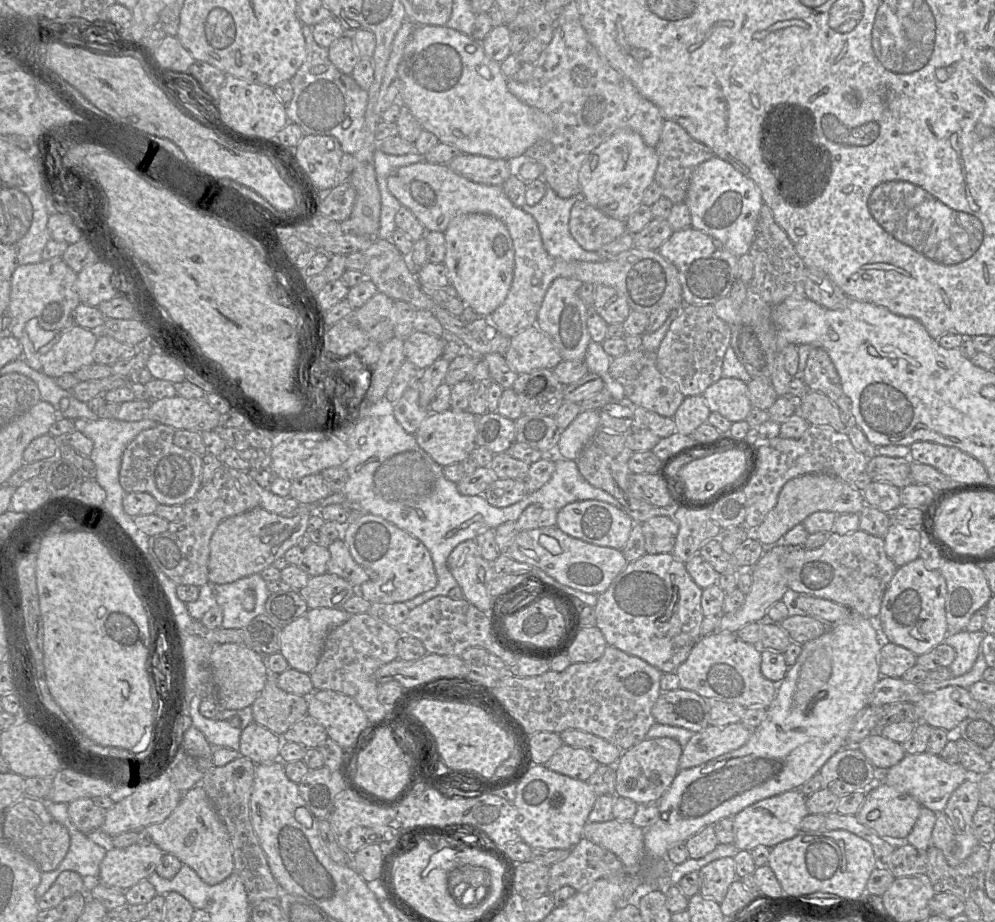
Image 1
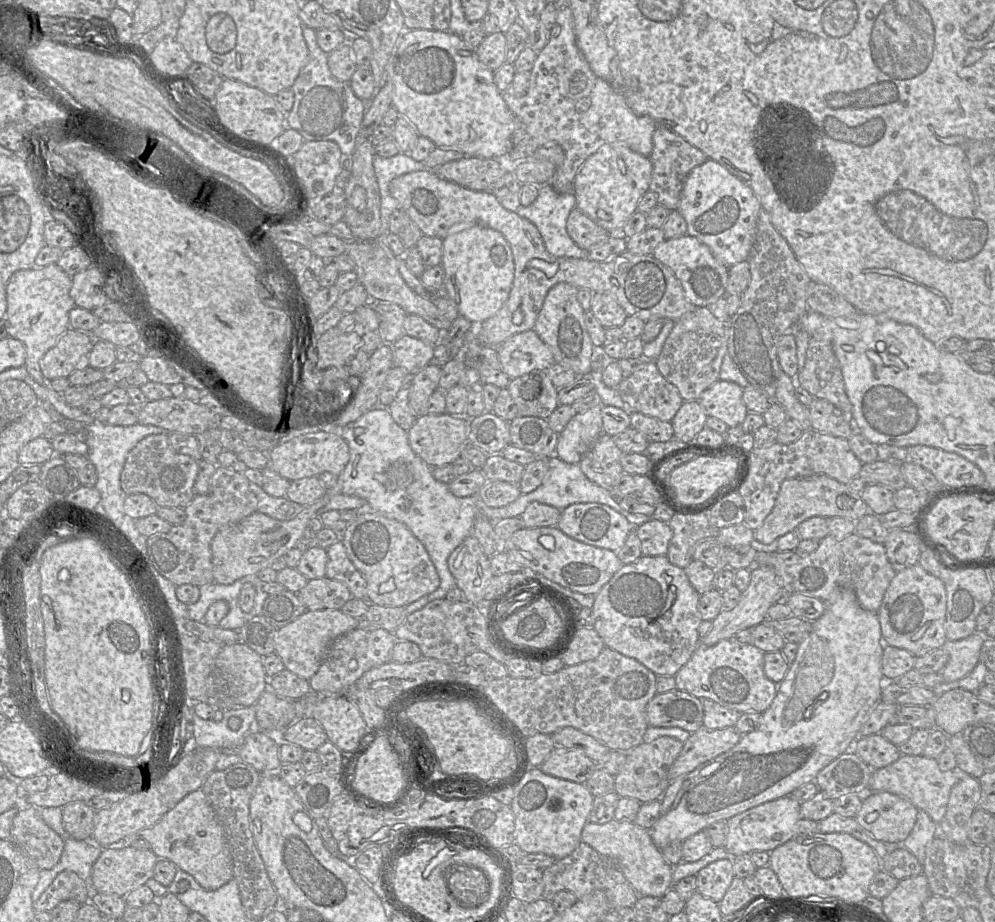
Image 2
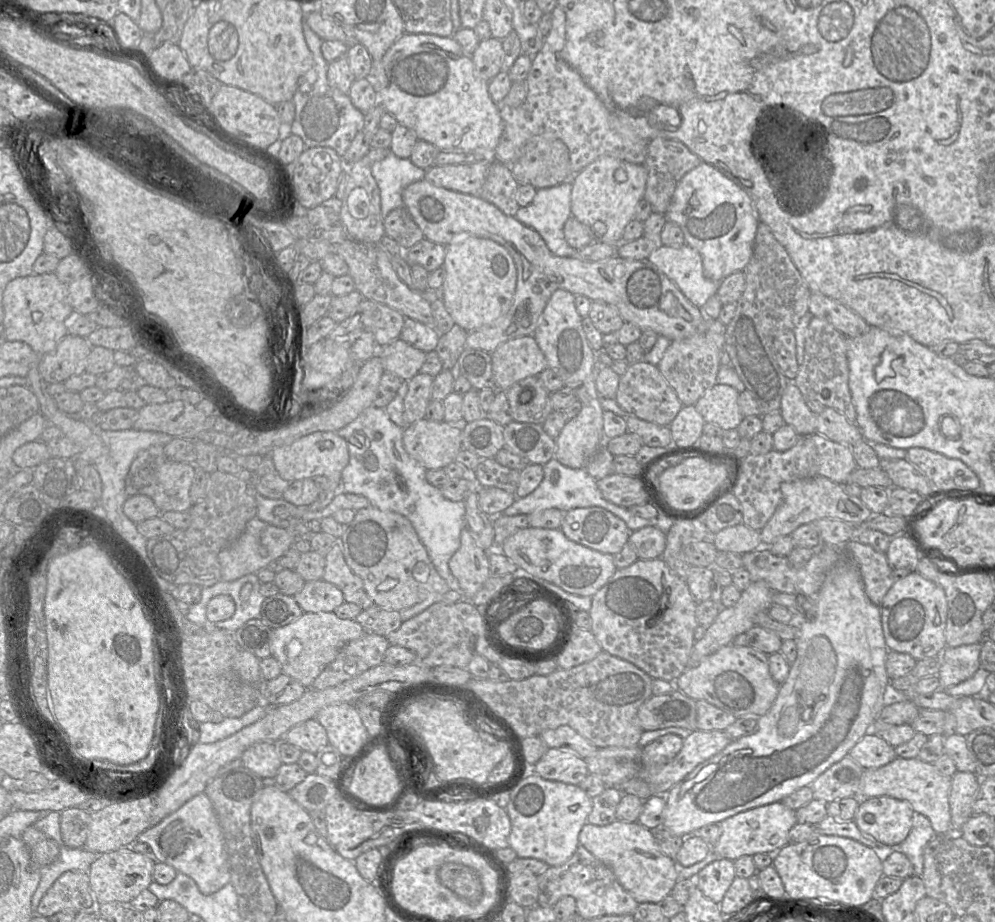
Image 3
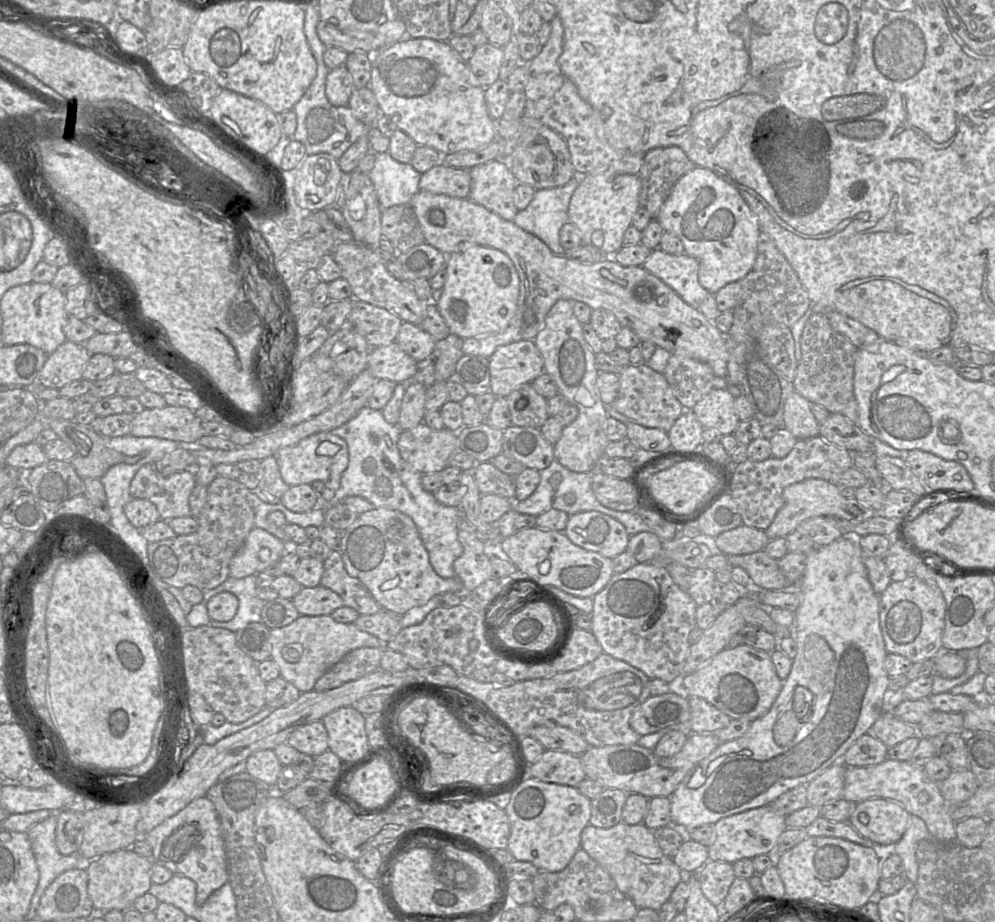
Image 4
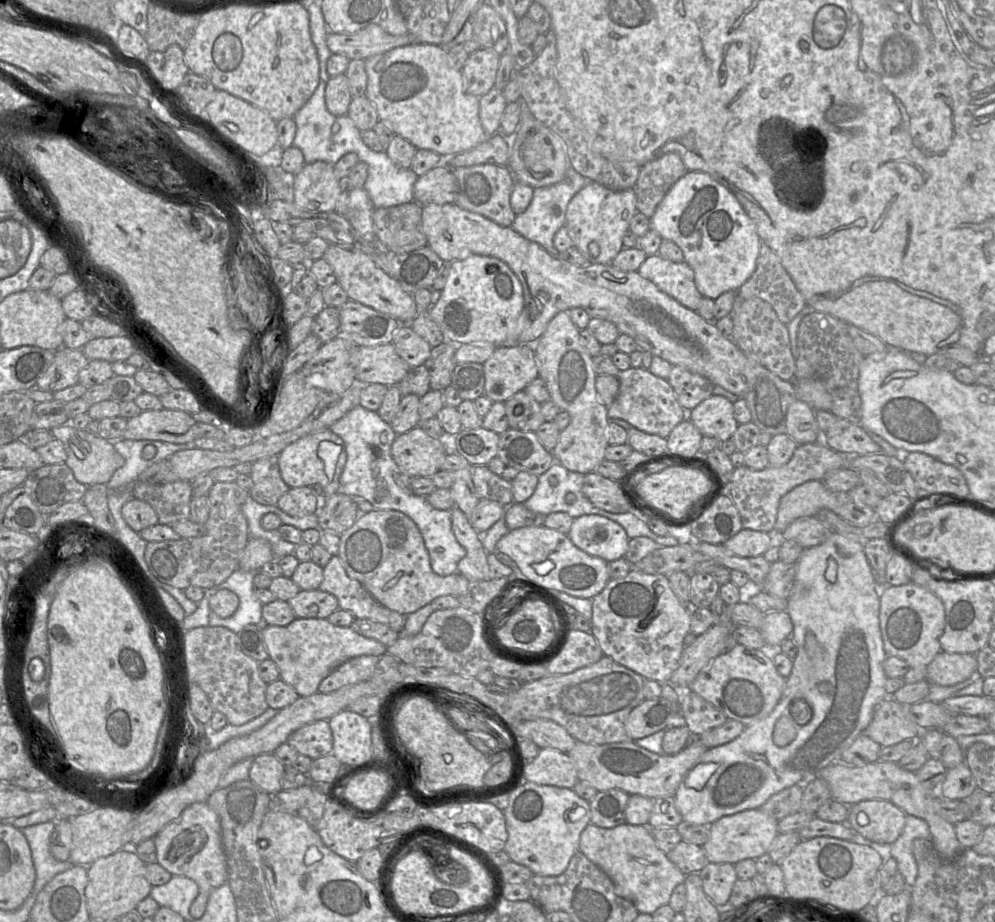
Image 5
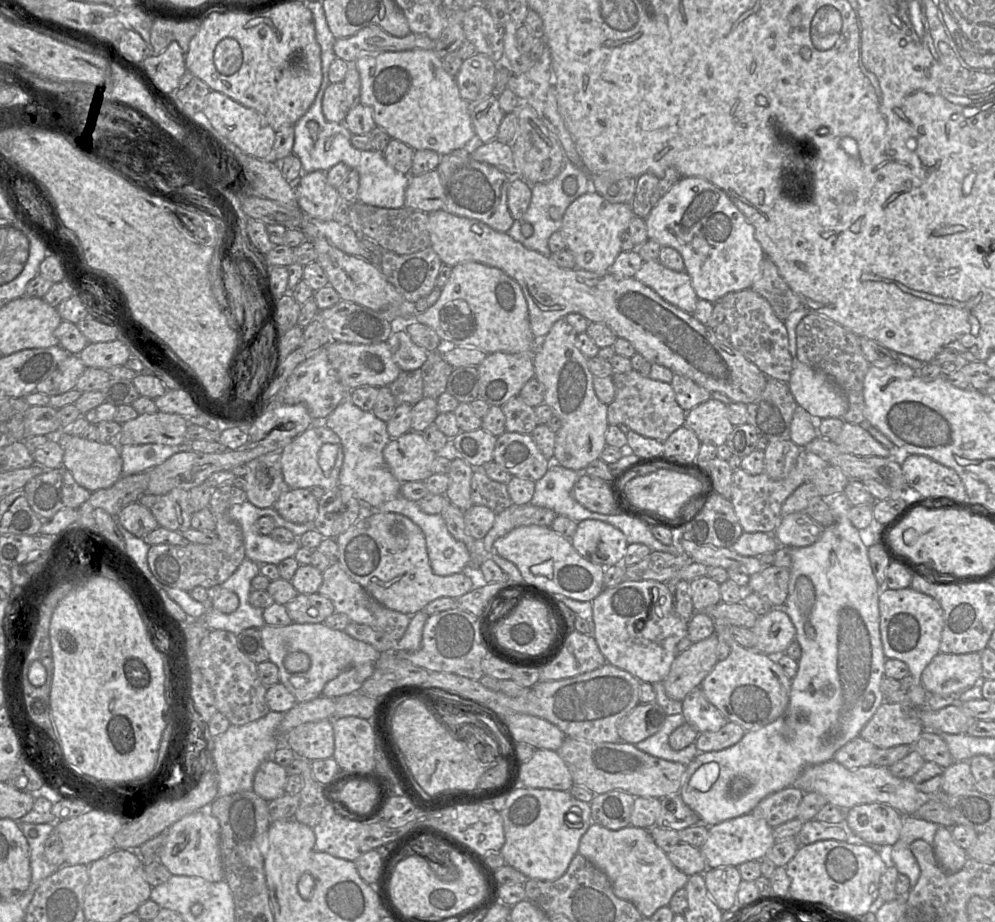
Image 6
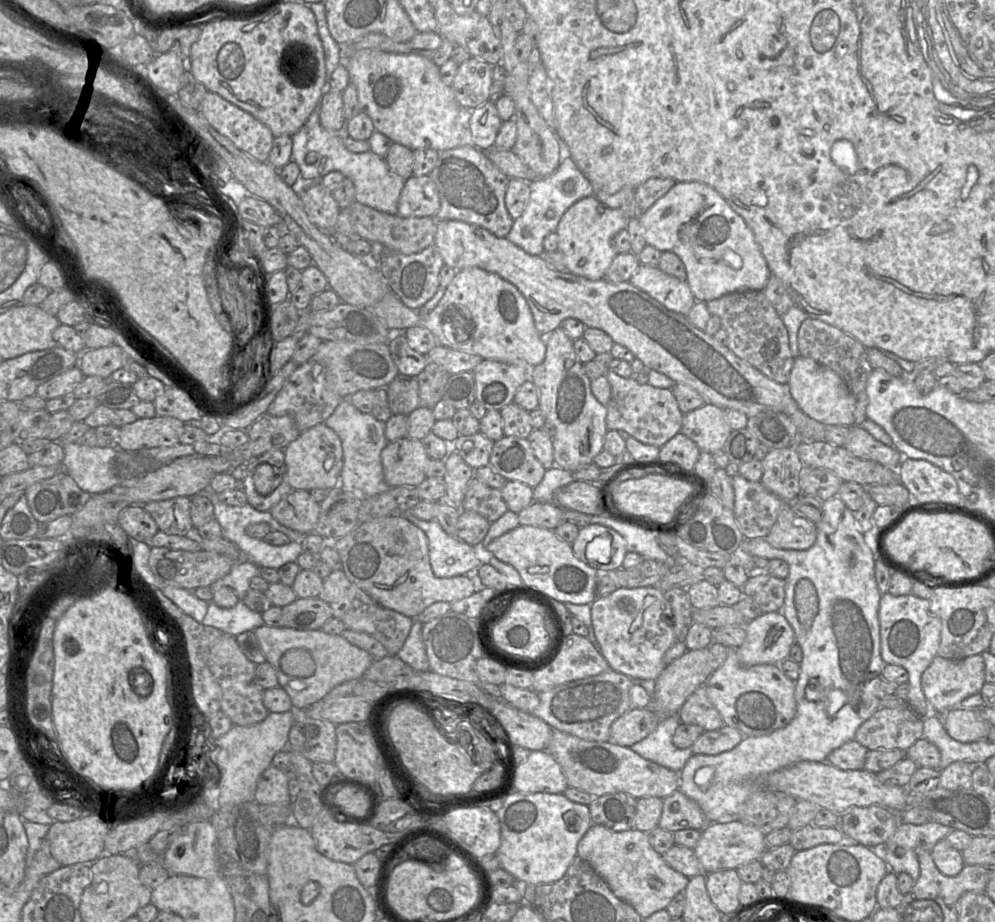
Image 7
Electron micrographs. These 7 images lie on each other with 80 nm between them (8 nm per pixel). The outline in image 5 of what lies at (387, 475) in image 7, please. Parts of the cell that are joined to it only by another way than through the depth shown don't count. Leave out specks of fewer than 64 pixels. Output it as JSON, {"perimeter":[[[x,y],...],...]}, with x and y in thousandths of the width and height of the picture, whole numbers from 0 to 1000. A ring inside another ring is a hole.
{"perimeter":[[[422,462],[399,472],[393,493],[402,511],[412,518],[434,517],[448,496],[447,478],[431,473]]]}

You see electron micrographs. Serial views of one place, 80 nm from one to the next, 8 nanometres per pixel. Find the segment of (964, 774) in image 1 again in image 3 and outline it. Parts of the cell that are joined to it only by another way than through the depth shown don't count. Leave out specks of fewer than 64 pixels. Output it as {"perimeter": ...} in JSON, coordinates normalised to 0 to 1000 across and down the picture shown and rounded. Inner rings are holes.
{"perimeter":[[[901,821],[894,828],[869,834],[864,847],[862,866],[892,863],[913,870],[919,881],[933,887],[942,906],[954,906],[957,902],[954,859],[956,843],[944,838],[938,828],[925,823],[910,823]]]}

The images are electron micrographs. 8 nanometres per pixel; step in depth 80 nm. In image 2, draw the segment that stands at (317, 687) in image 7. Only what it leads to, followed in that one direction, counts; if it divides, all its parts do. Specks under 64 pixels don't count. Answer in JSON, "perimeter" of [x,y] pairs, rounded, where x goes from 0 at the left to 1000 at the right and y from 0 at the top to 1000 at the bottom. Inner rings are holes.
{"perimeter":[[[308,662],[292,676],[278,681],[276,685],[276,708],[282,714],[286,726],[311,738],[321,726],[328,713],[332,698],[341,690],[359,681],[361,672],[347,667],[343,662]]]}

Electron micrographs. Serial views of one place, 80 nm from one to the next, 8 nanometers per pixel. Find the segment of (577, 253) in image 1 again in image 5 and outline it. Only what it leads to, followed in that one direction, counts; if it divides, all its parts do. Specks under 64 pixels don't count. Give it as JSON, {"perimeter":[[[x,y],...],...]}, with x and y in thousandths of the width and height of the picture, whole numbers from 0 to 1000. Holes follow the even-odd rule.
{"perimeter":[[[571,172],[571,182],[569,184],[568,193],[565,196],[552,202],[537,204],[536,215],[532,223],[526,231],[519,233],[514,244],[514,247],[516,247],[516,249],[518,249],[520,253],[525,255],[529,259],[544,266],[554,277],[560,278],[561,271],[557,268],[556,265],[557,255],[566,244],[568,244],[568,233],[572,218],[590,197],[591,195],[588,192],[579,187],[575,180],[572,180],[572,172]],[[557,223],[562,225],[562,232],[558,232],[555,229]]]}

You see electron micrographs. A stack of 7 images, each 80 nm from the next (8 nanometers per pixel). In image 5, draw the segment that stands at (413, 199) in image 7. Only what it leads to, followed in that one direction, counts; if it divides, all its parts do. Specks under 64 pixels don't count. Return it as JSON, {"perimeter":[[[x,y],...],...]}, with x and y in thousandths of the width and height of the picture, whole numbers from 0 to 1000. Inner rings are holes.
{"perimeter":[[[443,177],[421,191],[415,203],[416,218],[424,223],[456,220],[458,208],[457,192],[448,177]]]}

